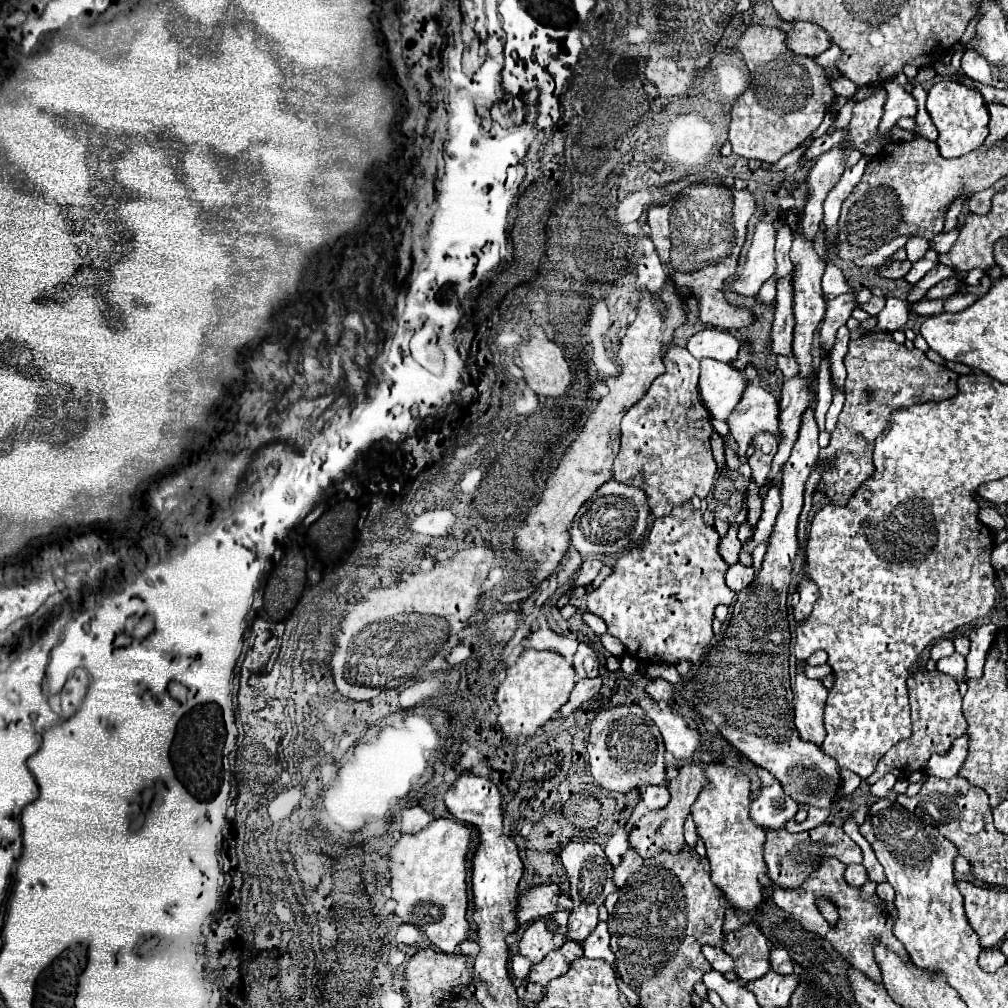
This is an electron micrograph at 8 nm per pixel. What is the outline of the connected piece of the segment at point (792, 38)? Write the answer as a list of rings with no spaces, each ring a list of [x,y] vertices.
[[[790,21],[790,29],[786,31],[786,47],[798,55],[820,55],[830,47],[830,41],[822,29],[814,23],[806,21]]]

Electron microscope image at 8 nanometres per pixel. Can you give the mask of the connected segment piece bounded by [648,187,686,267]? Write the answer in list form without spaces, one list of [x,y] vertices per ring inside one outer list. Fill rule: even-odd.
[[[686,187],[672,199],[668,199],[662,205],[648,207],[648,227],[650,227],[650,239],[656,247],[656,253],[660,261],[666,261],[666,267],[670,267],[670,217],[672,213],[678,213],[678,201],[686,201]]]

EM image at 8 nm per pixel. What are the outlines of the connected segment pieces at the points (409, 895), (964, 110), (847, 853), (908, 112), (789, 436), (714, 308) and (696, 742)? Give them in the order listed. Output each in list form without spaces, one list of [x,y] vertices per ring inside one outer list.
[[[434,819],[428,827],[424,827],[418,833],[404,833],[394,847],[388,853],[388,859],[392,863],[390,867],[390,889],[392,889],[392,899],[396,901],[394,915],[402,919],[402,923],[410,923],[416,929],[420,929],[430,943],[434,943],[438,949],[444,949],[444,953],[454,953],[456,945],[462,943],[470,935],[470,923],[466,921],[466,869],[464,869],[464,855],[468,853],[470,847],[470,835],[472,831],[456,823],[452,819]]]
[[[944,79],[938,81],[930,93],[928,93],[928,101],[926,101],[930,119],[934,123],[934,127],[938,129],[938,151],[944,159],[954,159],[954,157],[962,157],[974,149],[978,149],[978,145],[984,143],[984,139],[988,137],[988,109],[986,103],[982,101],[980,93],[974,93],[972,89],[966,89],[962,85],[958,85],[952,79]]]
[[[834,823],[818,825],[810,831],[802,833],[788,833],[784,829],[774,829],[766,833],[766,845],[764,845],[764,859],[768,865],[768,877],[782,887],[796,887],[808,875],[820,865],[826,857],[838,857],[844,865],[850,863],[862,863],[862,851],[860,847],[842,831],[842,827]]]
[[[902,73],[883,86],[888,93],[888,101],[884,105],[884,117],[879,125],[879,135],[882,145],[888,143],[888,131],[896,125],[900,117],[914,117],[917,113],[917,101],[913,95],[904,91],[904,83],[908,82],[907,76]]]
[[[792,377],[790,381],[784,381],[782,385],[782,397],[780,397],[780,439],[778,439],[778,453],[772,461],[772,469],[766,477],[766,485],[772,483],[776,473],[784,467],[784,463],[790,457],[790,451],[794,447],[794,441],[798,439],[800,429],[800,415],[814,395],[808,389],[808,381],[802,381],[800,377]]]
[[[718,263],[716,267],[710,267],[710,273],[706,277],[698,277],[698,273],[686,273],[686,287],[676,285],[676,275],[672,279],[677,289],[690,289],[700,299],[700,319],[704,323],[732,329],[732,327],[746,327],[752,323],[752,313],[746,309],[736,309],[734,305],[724,301],[724,295],[720,291],[724,279],[732,277],[736,271],[736,263]]]
[[[642,697],[636,701],[640,709],[656,723],[664,737],[666,751],[670,751],[678,761],[690,761],[694,751],[700,747],[700,733],[688,729],[682,715],[676,715],[668,703],[656,703],[650,697]]]

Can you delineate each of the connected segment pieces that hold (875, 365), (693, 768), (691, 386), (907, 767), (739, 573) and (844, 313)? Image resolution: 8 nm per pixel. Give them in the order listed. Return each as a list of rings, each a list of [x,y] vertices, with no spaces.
[[[876,331],[858,339],[850,339],[844,365],[848,373],[844,383],[846,403],[842,407],[842,413],[838,415],[830,445],[820,449],[816,459],[816,467],[824,467],[830,459],[834,463],[830,471],[822,473],[816,491],[828,497],[830,503],[838,507],[846,505],[850,497],[858,491],[858,487],[874,473],[874,441],[886,429],[892,411],[908,409],[914,403],[942,401],[952,397],[952,393],[958,393],[958,375],[954,371],[946,369],[944,365],[932,363],[920,349],[898,345],[886,331]]]
[[[688,763],[688,765],[680,765],[678,767],[678,775],[674,779],[668,779],[666,789],[670,791],[670,801],[666,807],[658,809],[658,811],[650,811],[648,815],[644,815],[642,819],[634,821],[630,831],[628,831],[628,843],[630,847],[640,855],[640,857],[652,857],[658,851],[668,851],[672,855],[678,855],[684,849],[684,821],[690,813],[692,803],[696,801],[700,787],[706,785],[706,775],[702,771],[702,767]]]
[[[670,345],[664,355],[666,373],[660,375],[644,399],[634,405],[622,419],[622,437],[620,437],[620,453],[614,459],[614,479],[626,485],[640,487],[646,493],[646,503],[650,507],[652,517],[662,517],[670,513],[674,505],[688,501],[692,495],[706,497],[716,479],[716,463],[710,451],[710,435],[714,433],[710,425],[710,413],[698,399],[698,373],[700,363],[696,357],[690,355],[686,347]]]
[[[916,671],[908,677],[908,697],[912,711],[912,737],[896,743],[876,765],[874,773],[866,779],[868,785],[876,783],[886,773],[896,777],[908,777],[914,771],[922,771],[930,755],[946,755],[952,741],[966,733],[966,719],[962,715],[962,695],[958,693],[956,679],[940,671]]]
[[[734,563],[726,571],[726,585],[736,593],[746,589],[752,579],[754,579],[754,567],[746,567],[742,563]]]
[[[854,293],[848,295],[838,295],[834,299],[826,299],[826,313],[822,319],[822,325],[818,329],[820,333],[820,347],[830,353],[834,347],[834,339],[836,339],[836,331],[838,327],[846,325],[852,309],[858,307],[854,303]]]

